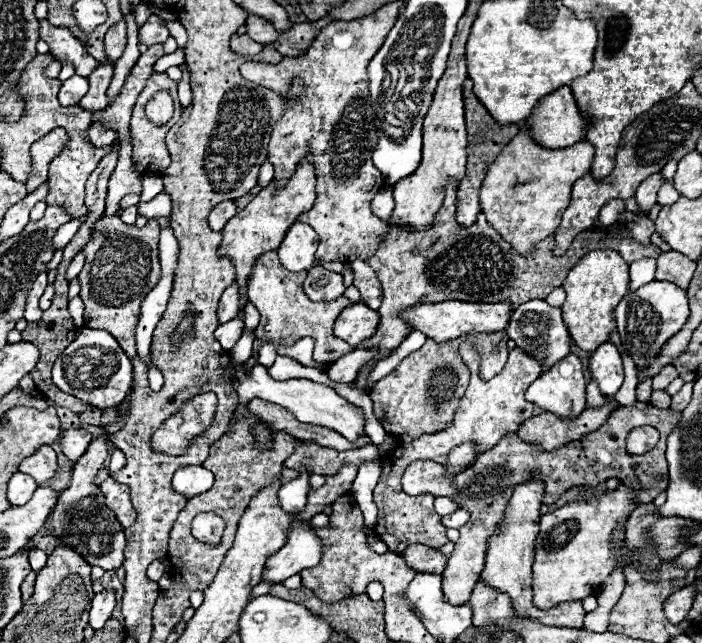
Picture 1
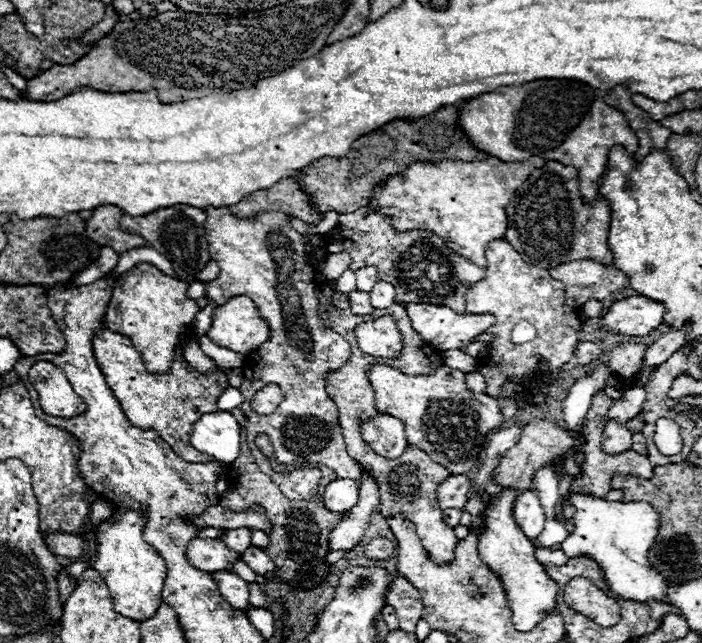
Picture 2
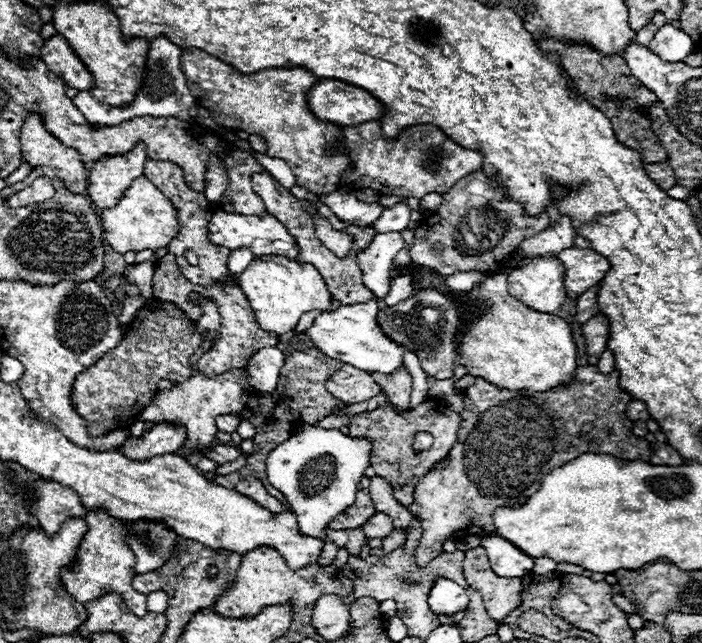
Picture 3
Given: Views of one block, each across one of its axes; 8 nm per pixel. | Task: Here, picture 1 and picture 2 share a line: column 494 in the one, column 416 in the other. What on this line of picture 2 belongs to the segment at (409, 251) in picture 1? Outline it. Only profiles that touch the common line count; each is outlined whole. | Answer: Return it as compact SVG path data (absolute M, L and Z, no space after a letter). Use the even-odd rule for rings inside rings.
M366 206L350 214L340 214L338 222L342 228L344 252L352 258L348 268L358 270L364 266L376 266L378 276L396 286L396 304L416 300L424 304L444 304L456 308L456 312L466 312L466 290L470 284L484 278L484 268L468 262L464 256L450 254L450 248L432 232L412 230L394 234L394 230L390 230L390 218L376 214Z

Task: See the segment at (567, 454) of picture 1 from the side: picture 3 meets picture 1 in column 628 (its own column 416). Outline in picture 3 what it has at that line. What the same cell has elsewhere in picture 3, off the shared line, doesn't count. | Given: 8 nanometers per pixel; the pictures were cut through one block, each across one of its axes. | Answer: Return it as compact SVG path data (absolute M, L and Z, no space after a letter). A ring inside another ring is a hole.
M428 398L426 402L418 404L416 408L408 410L408 412L396 412L392 408L392 404L386 402L372 412L356 414L348 428L350 428L352 438L368 438L372 442L374 452L372 452L370 464L374 466L378 476L384 476L390 484L394 484L394 492L396 492L396 498L400 500L400 504L410 506L414 502L414 488L416 488L418 480L434 464L438 464L456 444L458 430L460 430L460 416L456 412L448 410L446 404L436 398ZM420 430L430 432L434 436L434 444L430 450L414 454L412 442L414 442L414 434Z

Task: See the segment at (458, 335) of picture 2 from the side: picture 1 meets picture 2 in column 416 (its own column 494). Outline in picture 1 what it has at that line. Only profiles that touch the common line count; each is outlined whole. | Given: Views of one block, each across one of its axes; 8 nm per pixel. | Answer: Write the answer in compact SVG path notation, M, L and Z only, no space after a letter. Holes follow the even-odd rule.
M446 300L436 304L416 304L410 310L402 312L400 318L408 320L414 330L424 332L428 338L434 338L436 342L450 342L460 336L468 334L480 334L480 332L500 332L506 330L512 316L510 302L496 302L496 304L468 304L460 300Z

